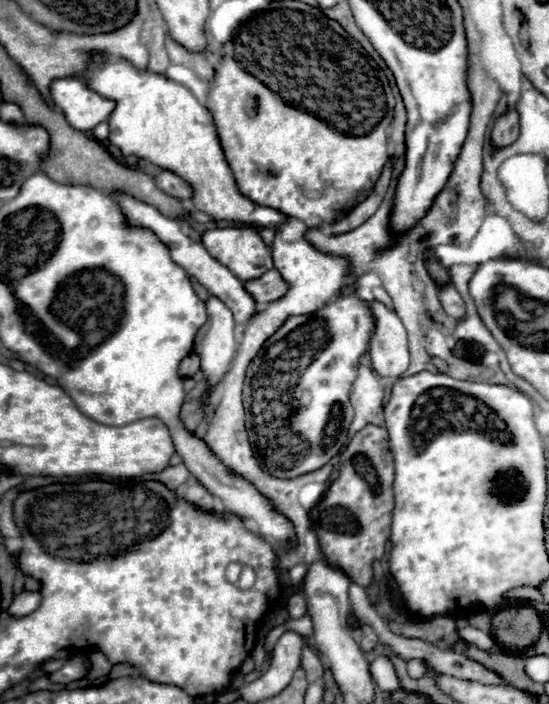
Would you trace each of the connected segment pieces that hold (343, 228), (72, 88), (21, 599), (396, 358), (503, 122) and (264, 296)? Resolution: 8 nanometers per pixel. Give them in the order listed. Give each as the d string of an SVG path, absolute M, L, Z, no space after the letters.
M388 164L384 168L384 172L380 174L380 178L378 178L372 194L364 202L360 202L358 206L354 206L340 222L336 222L332 226L332 234L344 234L344 232L350 232L350 230L358 228L360 224L364 224L378 210L380 202L384 200L384 194L388 190L388 186L390 186L390 172L392 172L392 166Z
M58 78L50 84L50 96L76 130L90 132L98 122L108 120L114 110L114 102L102 98L94 90L90 90L78 78Z
M22 592L22 594L18 594L18 596L14 598L14 602L10 604L8 610L10 610L10 614L14 614L14 616L24 616L24 614L34 612L34 610L38 608L40 600L42 600L40 592Z
M370 302L372 314L376 318L376 330L370 344L372 366L380 376L398 378L408 370L408 338L406 330L396 316L382 302Z
M508 110L504 116L496 118L494 130L492 130L492 146L494 148L506 148L510 146L516 138L518 138L518 112L516 110Z
M268 270L264 276L246 282L244 288L256 300L256 304L264 304L264 302L272 302L272 300L284 296L286 282L282 280L282 276L276 270Z

